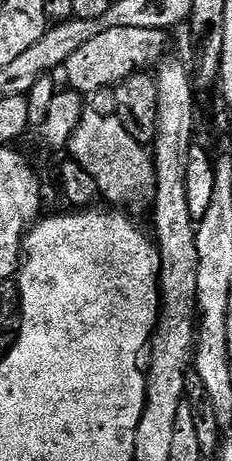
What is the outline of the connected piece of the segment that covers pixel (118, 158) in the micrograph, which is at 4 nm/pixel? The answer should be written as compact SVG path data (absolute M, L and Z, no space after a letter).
M86 109L71 136L67 154L72 161L87 168L91 180L95 180L100 197L109 201L106 203L130 211L137 210L140 206L148 207L152 203L153 196L157 193L157 173L150 151L137 142L135 136L127 132L127 128L123 128L116 113L100 114L97 110Z

